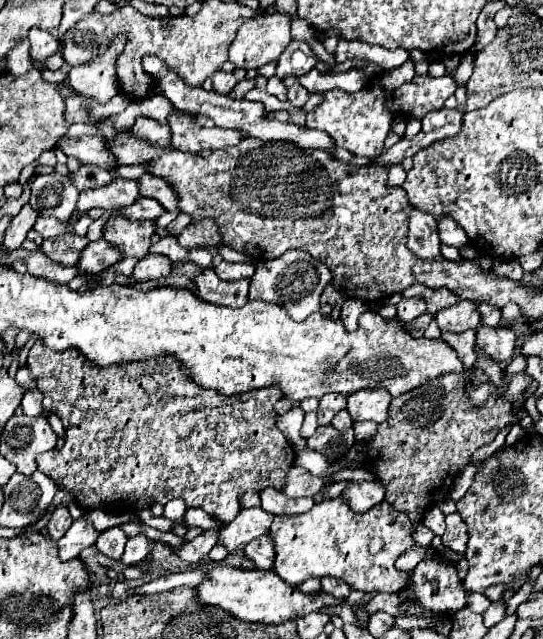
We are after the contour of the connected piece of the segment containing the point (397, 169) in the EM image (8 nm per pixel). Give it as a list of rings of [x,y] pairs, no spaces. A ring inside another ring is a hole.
[[[395,165],[389,169],[389,177],[387,177],[387,183],[389,185],[395,185],[395,187],[401,187],[405,181],[405,171],[401,165]]]

